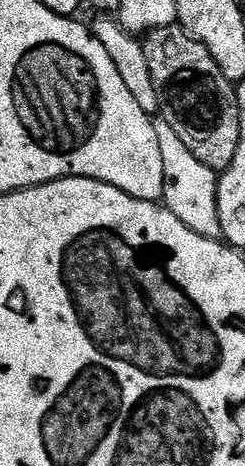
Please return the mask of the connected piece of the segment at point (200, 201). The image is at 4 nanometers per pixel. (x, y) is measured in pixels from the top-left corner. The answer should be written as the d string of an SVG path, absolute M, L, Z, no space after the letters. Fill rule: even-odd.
M157 119L153 121L153 126L159 139L159 151L163 151L163 171L165 172L165 195L164 204L184 225L191 227L204 237L217 239L221 237L221 228L219 227L219 211L217 210L217 179L218 174L212 169L208 169L167 127L167 123Z

